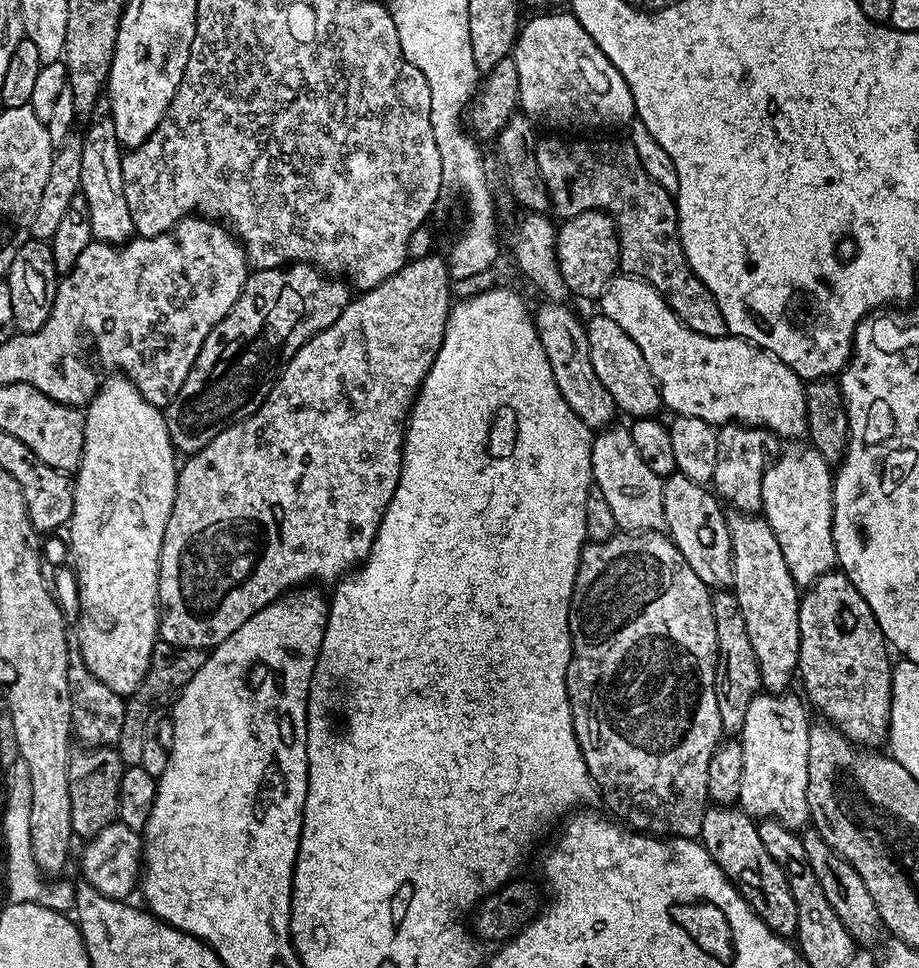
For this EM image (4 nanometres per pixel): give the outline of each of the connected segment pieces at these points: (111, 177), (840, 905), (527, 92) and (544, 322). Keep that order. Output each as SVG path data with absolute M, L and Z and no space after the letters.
M98 103L83 130L80 192L90 206L92 235L104 244L123 246L133 239L136 227L134 218L130 218L130 206L126 202L126 186L122 178L125 153L118 138L118 130L114 130L114 118L107 103Z
M808 830L803 833L802 839L806 846L806 858L810 858L810 866L818 877L818 883L822 885L822 894L826 894L826 902L834 906L834 914L842 918L842 926L846 926L861 949L874 947L879 942L880 935L885 935L886 929L878 914L878 906L874 906L874 898L870 898L870 890L866 890L866 882L862 882L862 874L858 874L858 870L854 870L846 858L826 846L822 834Z
M548 10L536 14L533 20L525 19L516 35L516 47L513 48L511 60L518 66L518 90L520 91L519 111L537 125L545 124L548 128L561 128L564 134L596 134L599 128L624 128L631 125L636 116L634 98L630 86L622 74L602 54L602 50L586 34L582 22L571 11L556 12Z
M544 302L540 309L535 309L536 332L540 335L542 350L546 350L546 358L550 358L550 370L554 370L554 382L558 382L562 398L566 398L566 406L578 414L587 428L603 430L615 421L612 419L618 416L618 409L598 374L594 374L585 325L568 306L564 302Z

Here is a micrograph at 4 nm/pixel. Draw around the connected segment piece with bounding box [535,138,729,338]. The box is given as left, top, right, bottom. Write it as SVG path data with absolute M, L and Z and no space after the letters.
M560 138L564 140L541 139L536 146L536 161L542 174L542 182L546 182L548 203L551 211L560 215L565 221L571 216L583 212L607 212L616 224L616 233L620 236L621 273L635 276L637 280L645 280L656 289L658 295L670 306L681 324L691 332L697 332L710 338L722 338L729 335L726 318L722 318L722 310L710 294L710 290L694 274L690 262L680 245L680 231L676 221L676 201L673 193L662 190L658 182L646 174L642 162L638 162L638 154L630 142L624 144L620 140L596 140L600 138Z

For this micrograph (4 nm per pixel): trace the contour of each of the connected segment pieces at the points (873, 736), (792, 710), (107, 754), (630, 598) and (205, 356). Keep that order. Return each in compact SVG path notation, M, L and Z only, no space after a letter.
M833 570L822 574L801 595L798 610L800 631L800 662L798 680L804 683L803 695L813 709L821 712L823 719L837 728L845 738L861 746L880 746L888 739L892 713L892 670L894 660L888 657L890 645L862 594L850 582L845 572Z
M761 694L750 702L746 722L738 733L743 758L738 804L753 818L776 820L782 826L800 830L810 820L806 802L810 719L805 701L792 695Z
M81 747L70 758L70 822L77 837L91 838L117 819L118 788L126 765L115 747Z
M663 531L642 532L639 534L617 534L611 536L609 540L603 540L597 544L591 542L585 543L584 548L581 550L580 569L576 575L574 590L572 591L572 601L570 602L570 610L568 611L568 625L570 626L570 634L572 635L572 657L568 663L568 669L566 670L566 686L568 687L568 701L572 707L572 725L576 731L576 741L584 755L588 773L592 776L593 785L595 785L597 789L601 788L601 790L604 791L605 798L608 799L609 810L607 809L607 811L611 813L617 821L627 825L629 829L645 833L649 836L679 838L681 840L690 840L699 837L700 831L702 830L702 818L706 811L706 805L709 803L708 767L710 766L710 758L712 757L712 751L716 749L716 745L721 743L722 740L722 729L720 727L720 719L718 718L718 698L716 697L716 655L718 654L718 634L714 634L712 592L702 582L702 578L698 578L698 574L694 574L694 570L690 570L690 566L686 566L686 558L682 558L678 546L674 546L674 542L668 539Z
M293 262L282 268L261 268L253 271L244 284L238 302L210 330L182 390L168 403L164 412L164 421L172 439L172 446L180 454L191 454L202 450L222 430L253 416L266 402L270 390L283 374L285 366L294 358L294 354L310 338L326 330L346 310L350 299L350 288L343 279L333 278L311 264Z

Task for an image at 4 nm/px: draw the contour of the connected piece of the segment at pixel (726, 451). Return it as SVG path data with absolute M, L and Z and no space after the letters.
M725 424L717 431L718 466L714 466L711 487L725 505L737 512L756 514L764 507L762 502L762 478L770 463L768 447L774 443L771 432L752 428L749 424Z

